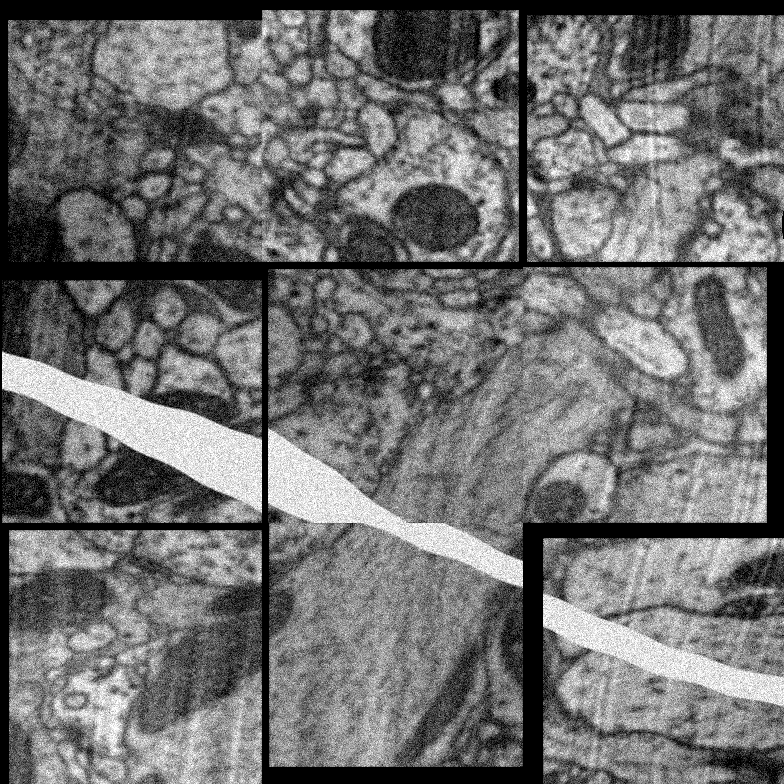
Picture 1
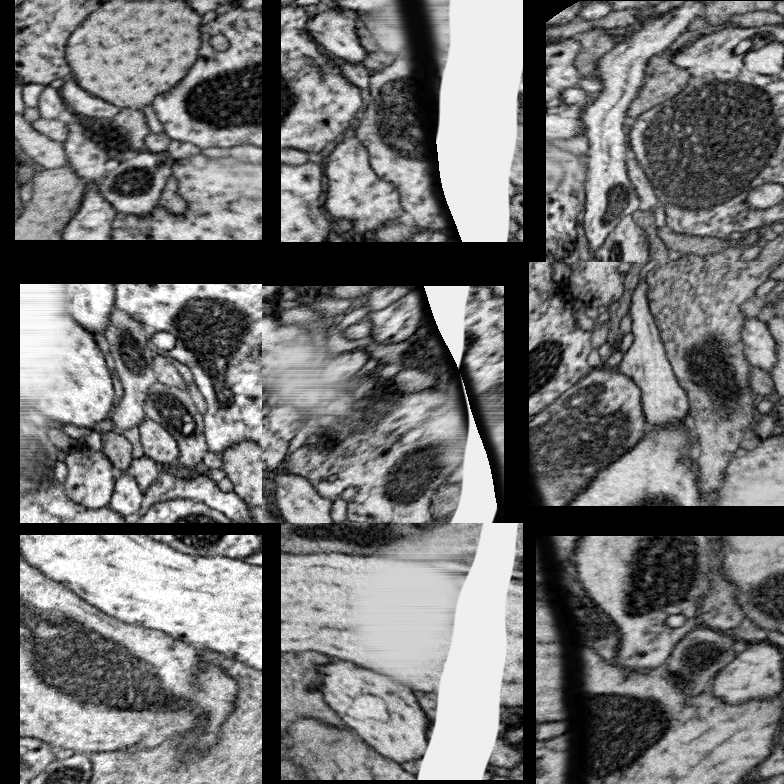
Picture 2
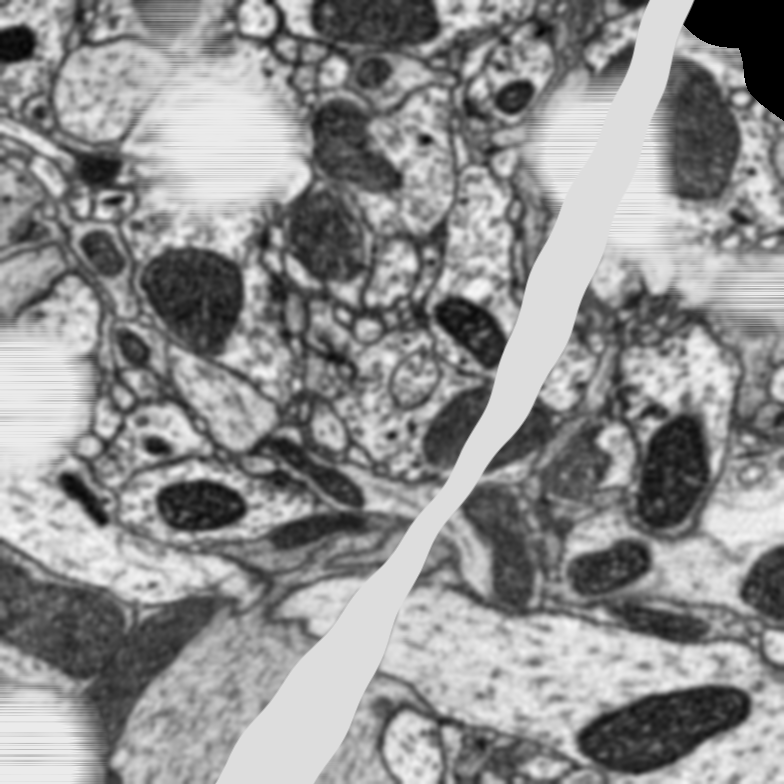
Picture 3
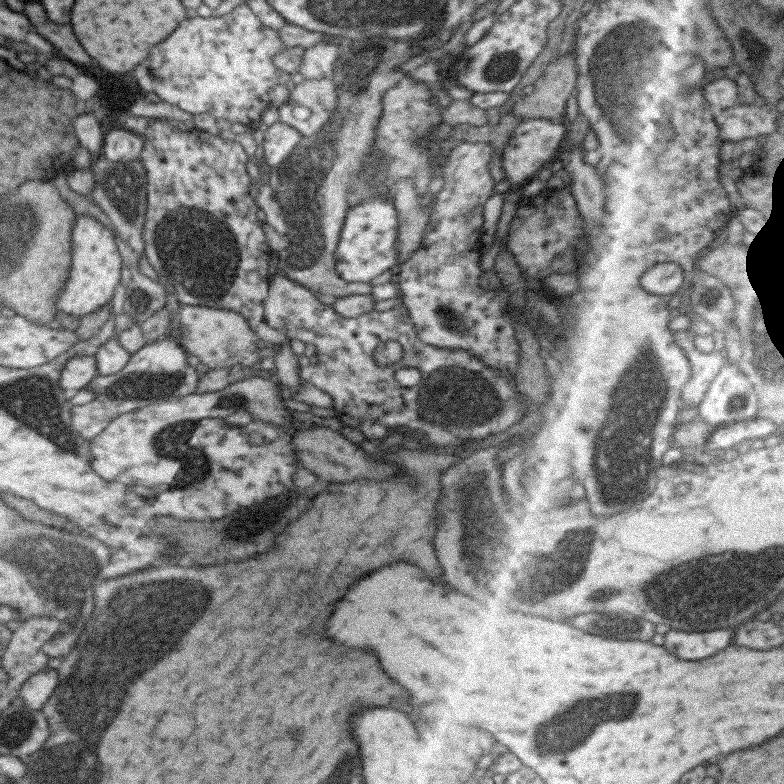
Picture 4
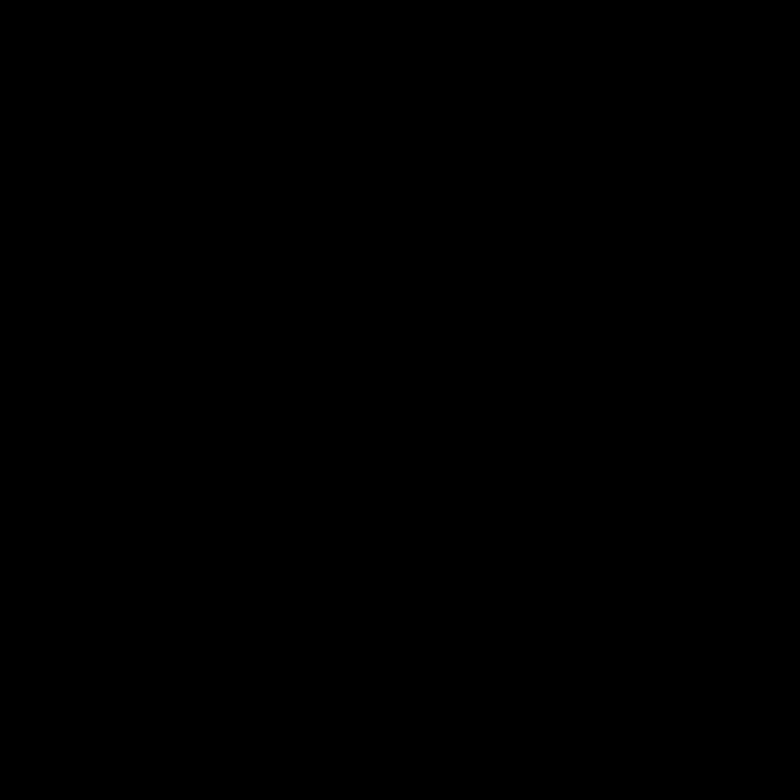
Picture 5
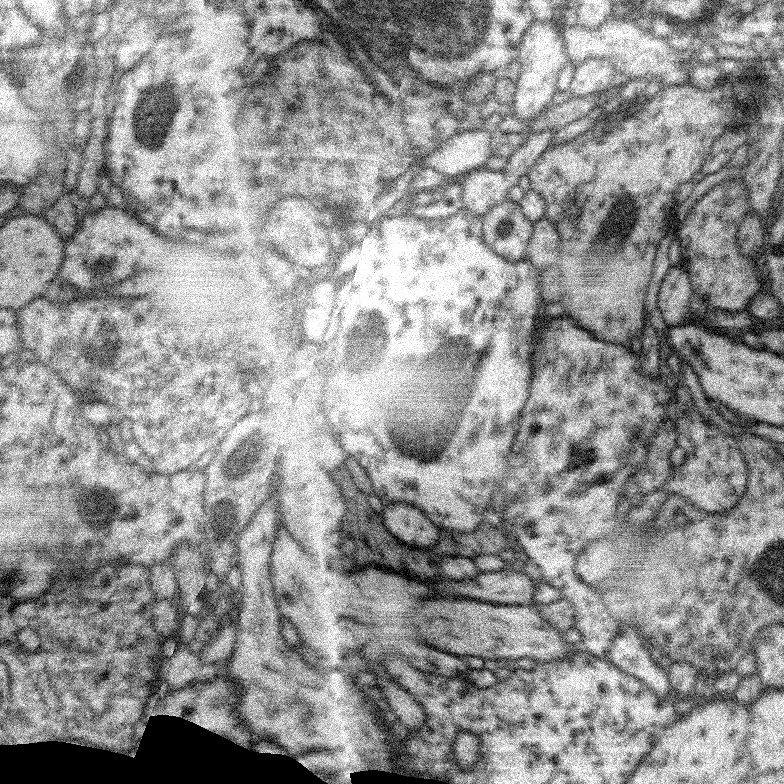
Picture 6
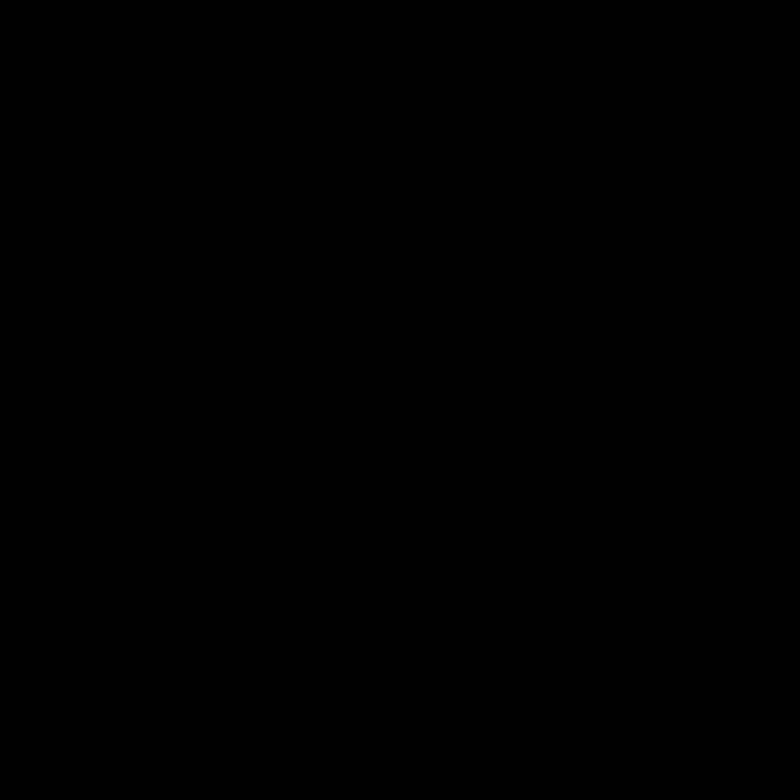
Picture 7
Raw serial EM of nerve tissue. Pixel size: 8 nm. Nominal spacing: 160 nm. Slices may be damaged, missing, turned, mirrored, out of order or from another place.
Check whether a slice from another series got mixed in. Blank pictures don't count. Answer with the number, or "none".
6

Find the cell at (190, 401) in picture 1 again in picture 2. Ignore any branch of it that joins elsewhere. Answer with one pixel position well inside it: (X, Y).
(166, 487)

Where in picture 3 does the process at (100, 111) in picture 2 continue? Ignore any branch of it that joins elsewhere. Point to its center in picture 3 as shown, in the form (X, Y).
(37, 109)

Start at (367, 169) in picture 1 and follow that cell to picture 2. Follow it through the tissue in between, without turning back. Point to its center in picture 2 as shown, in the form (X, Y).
(358, 194)

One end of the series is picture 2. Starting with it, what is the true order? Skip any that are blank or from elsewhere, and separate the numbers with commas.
2, 3, 4, 1

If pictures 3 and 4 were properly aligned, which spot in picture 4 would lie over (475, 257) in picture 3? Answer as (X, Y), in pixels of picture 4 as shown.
(447, 242)

